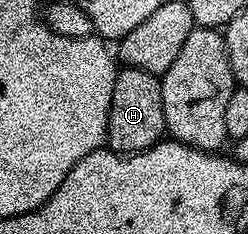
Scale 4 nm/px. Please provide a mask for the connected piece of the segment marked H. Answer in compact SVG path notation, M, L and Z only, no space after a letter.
M122 67L115 78L107 126L107 144L114 152L132 154L161 143L166 135L160 79L147 70Z

